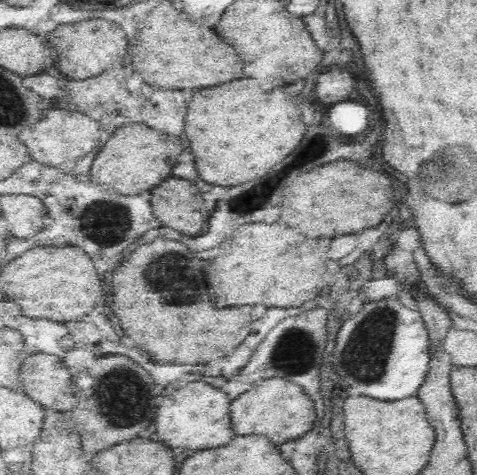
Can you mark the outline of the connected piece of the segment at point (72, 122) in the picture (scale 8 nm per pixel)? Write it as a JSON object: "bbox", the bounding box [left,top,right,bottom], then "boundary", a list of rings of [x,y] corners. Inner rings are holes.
{"bbox":[20,108,104,166],"boundary":[[[46,108],[40,122],[20,132],[20,140],[28,146],[29,156],[46,166],[68,164],[66,160],[80,159],[100,147],[104,138],[100,125],[87,114],[62,108]]]}

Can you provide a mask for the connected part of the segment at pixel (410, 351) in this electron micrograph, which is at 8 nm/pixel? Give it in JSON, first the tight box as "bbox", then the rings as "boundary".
{"bbox":[332,294,429,401],"boundary":[[[396,294],[390,298],[376,298],[352,313],[339,327],[332,354],[333,368],[351,386],[352,396],[365,395],[381,401],[397,401],[417,395],[429,370],[429,346],[429,332],[420,311],[402,306]]]}

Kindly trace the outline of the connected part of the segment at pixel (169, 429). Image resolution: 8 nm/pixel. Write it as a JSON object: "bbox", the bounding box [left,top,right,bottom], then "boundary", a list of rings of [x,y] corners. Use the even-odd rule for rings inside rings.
{"bbox":[156,382,236,450],"boundary":[[[190,382],[174,392],[170,392],[158,408],[156,424],[158,436],[166,446],[172,448],[192,448],[206,450],[228,444],[236,434],[232,430],[230,418],[230,398],[223,390],[216,390],[206,382]]]}

